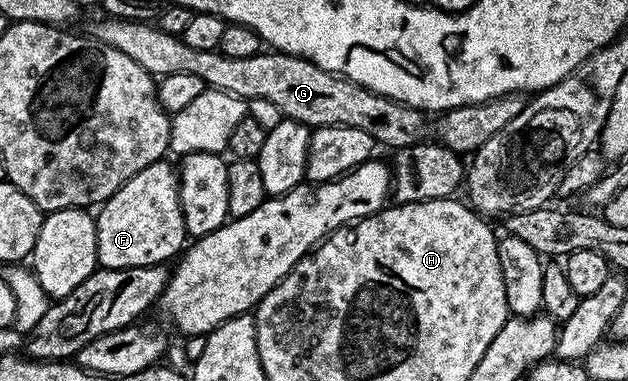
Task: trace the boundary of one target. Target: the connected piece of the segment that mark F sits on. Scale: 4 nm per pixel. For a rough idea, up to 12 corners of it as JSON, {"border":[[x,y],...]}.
{"border":[[162,159],[103,201],[102,267],[153,266],[189,237]]}

